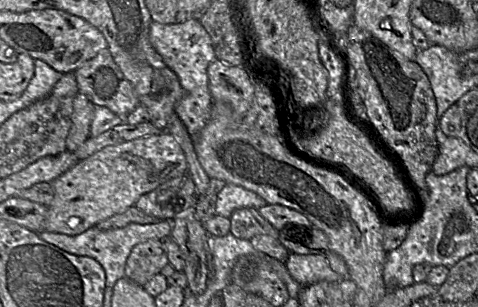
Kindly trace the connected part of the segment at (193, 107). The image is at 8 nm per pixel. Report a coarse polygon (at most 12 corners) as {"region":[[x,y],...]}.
{"region":[[199,20],[152,21],[151,45],[177,75],[175,114],[192,139],[211,117],[217,60]]}

